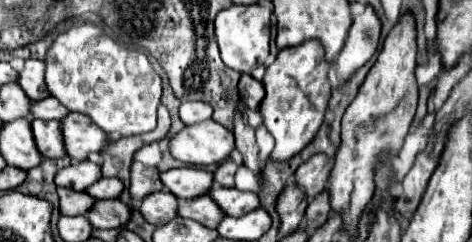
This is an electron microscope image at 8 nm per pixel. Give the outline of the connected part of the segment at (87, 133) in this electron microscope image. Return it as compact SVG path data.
M68 114L62 120L62 132L66 138L66 152L76 160L86 160L90 152L102 152L108 144L108 134L84 114Z

